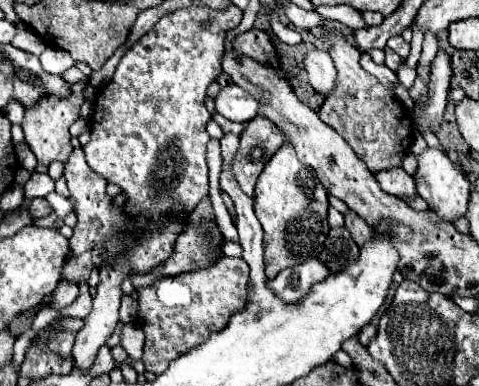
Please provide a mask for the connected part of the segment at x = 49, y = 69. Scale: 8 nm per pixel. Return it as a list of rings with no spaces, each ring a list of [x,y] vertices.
[[[47,47],[41,53],[41,67],[45,73],[53,73],[53,75],[61,75],[65,69],[73,67],[73,59],[67,51],[61,51],[59,47]]]

